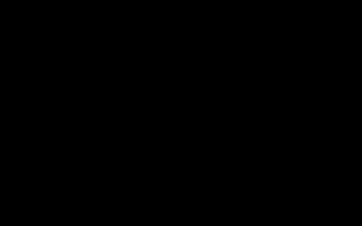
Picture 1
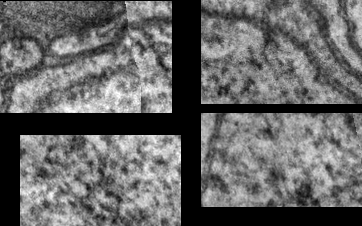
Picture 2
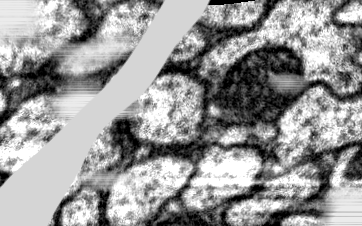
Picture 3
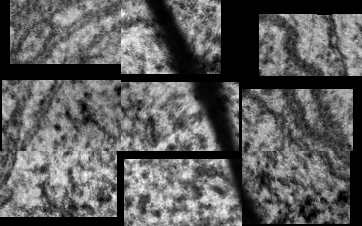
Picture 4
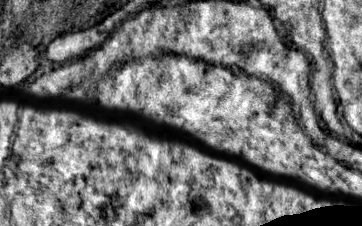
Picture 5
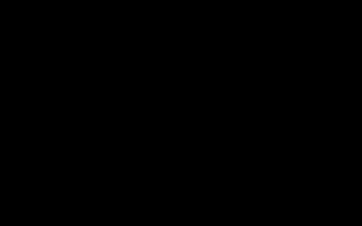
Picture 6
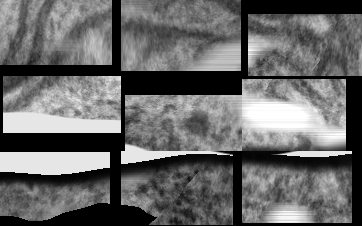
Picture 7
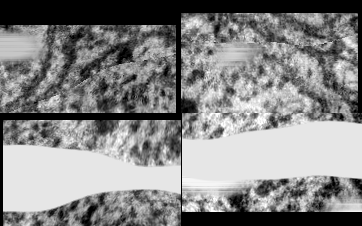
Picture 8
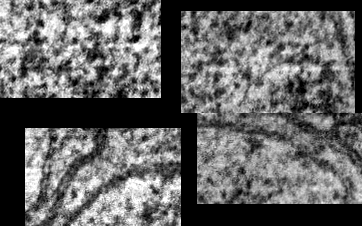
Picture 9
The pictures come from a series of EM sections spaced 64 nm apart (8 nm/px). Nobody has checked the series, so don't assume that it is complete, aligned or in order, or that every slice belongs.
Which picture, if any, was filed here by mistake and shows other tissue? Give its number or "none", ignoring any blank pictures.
3

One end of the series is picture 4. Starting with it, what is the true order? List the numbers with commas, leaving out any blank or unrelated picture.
4, 9, 7, 5, 8, 2

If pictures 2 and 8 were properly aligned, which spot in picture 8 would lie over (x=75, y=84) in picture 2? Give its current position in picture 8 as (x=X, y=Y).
(x=258, y=50)

